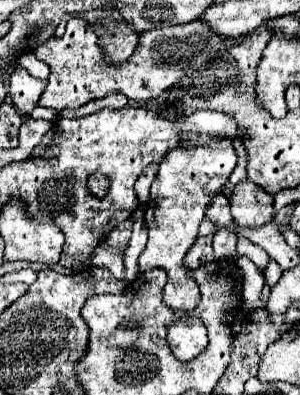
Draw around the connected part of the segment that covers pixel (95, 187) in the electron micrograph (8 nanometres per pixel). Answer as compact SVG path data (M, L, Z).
M91 176L89 178L89 190L93 192L93 196L105 196L109 188L109 180L105 180L105 176Z

